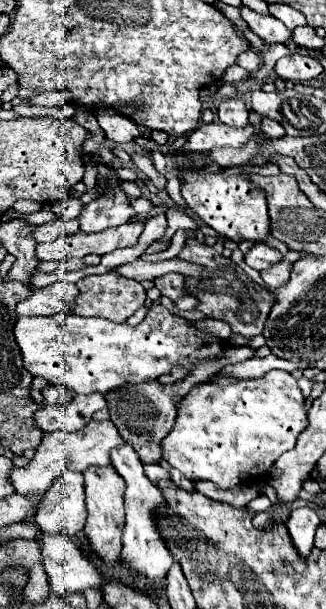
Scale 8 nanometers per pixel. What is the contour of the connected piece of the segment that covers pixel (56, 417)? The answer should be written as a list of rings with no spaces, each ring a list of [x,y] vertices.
[[[100,392],[78,394],[68,406],[42,406],[34,414],[34,426],[44,432],[76,432],[92,420],[92,414],[100,408],[106,408],[106,400]]]

